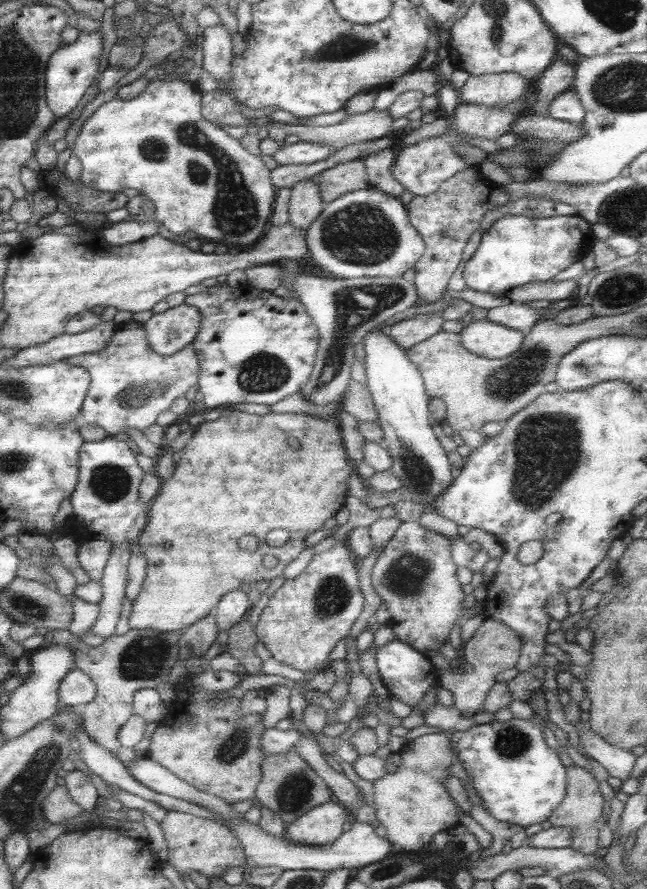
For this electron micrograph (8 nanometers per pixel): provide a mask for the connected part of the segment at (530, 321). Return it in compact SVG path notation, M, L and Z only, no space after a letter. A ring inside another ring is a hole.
M509 303L488 309L486 319L526 334L539 320L539 309L526 303Z

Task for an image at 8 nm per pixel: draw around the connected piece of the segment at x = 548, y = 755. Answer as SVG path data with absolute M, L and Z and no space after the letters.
M534 714L530 721L514 718L507 722L496 720L493 724L477 725L466 732L449 734L456 748L456 754L474 784L471 792L475 792L481 798L482 807L496 820L525 826L525 828L531 824L541 824L564 798L567 769L562 765L558 752L546 743L544 728L546 728L544 721Z

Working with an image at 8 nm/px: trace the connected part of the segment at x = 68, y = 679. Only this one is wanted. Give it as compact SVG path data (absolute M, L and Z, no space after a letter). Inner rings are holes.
M74 669L62 679L58 689L58 706L77 708L80 705L88 704L97 693L94 681L81 670Z

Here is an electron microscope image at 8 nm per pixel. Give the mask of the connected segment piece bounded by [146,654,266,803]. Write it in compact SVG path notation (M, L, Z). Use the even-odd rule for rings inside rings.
M183 654L181 658L187 672L174 685L177 699L152 734L146 755L200 792L230 803L254 801L265 756L260 748L260 739L266 730L262 725L262 714L242 716L240 699L220 692L208 692L196 685L196 675L208 671L210 662L205 656L187 657ZM181 690L186 690L186 698L179 694Z

